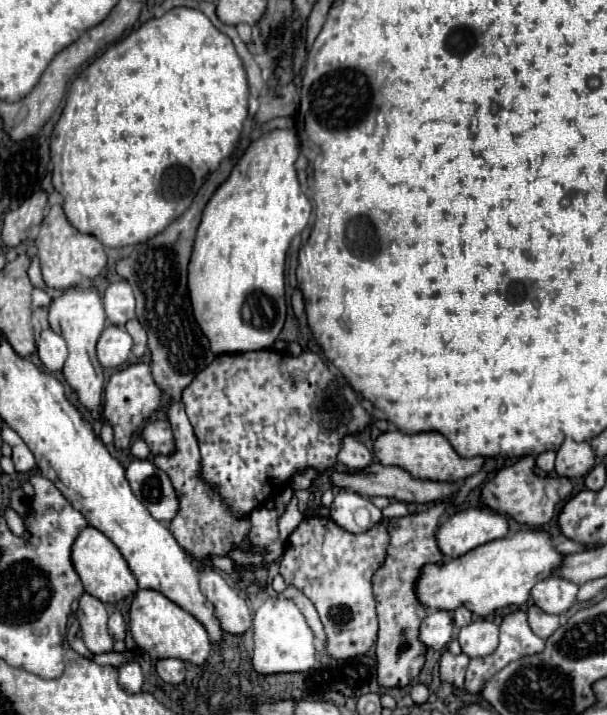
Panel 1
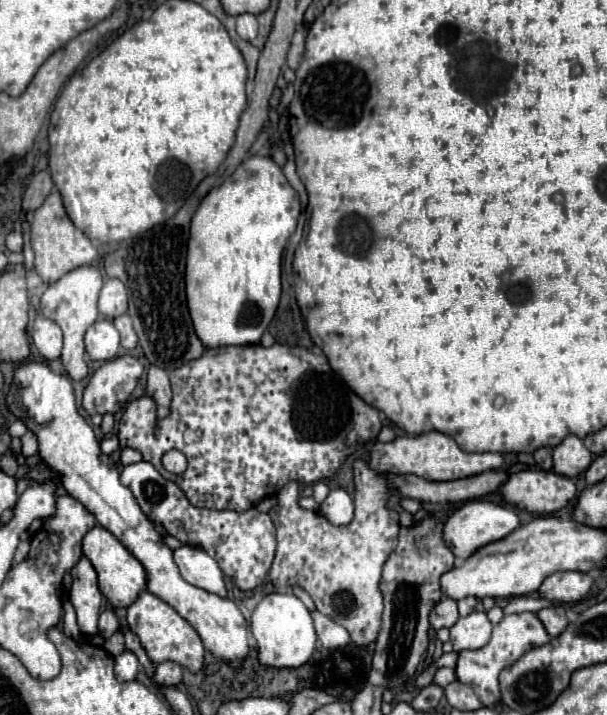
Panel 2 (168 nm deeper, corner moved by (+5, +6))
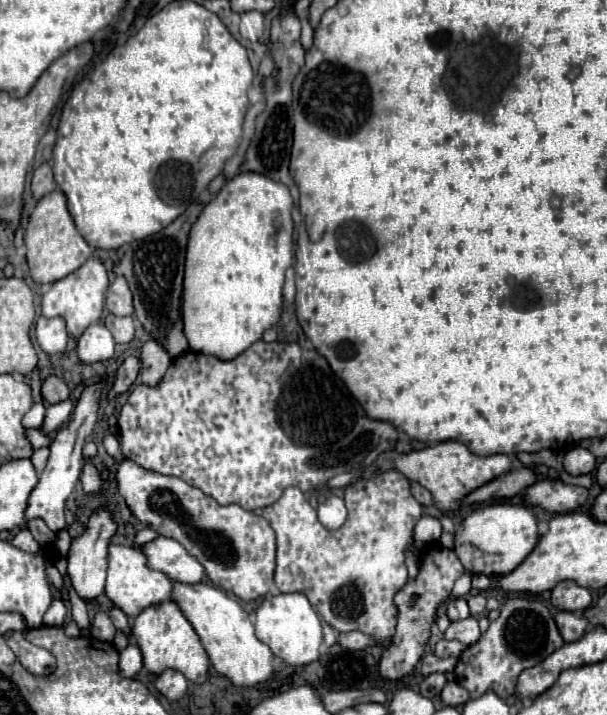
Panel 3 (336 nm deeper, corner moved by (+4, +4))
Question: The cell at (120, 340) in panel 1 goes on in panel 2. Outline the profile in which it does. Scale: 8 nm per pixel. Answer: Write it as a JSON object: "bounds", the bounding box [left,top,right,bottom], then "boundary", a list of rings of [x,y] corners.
{"bounds":[84,319,120,361],"boundary":[[[100,319],[86,331],[84,343],[90,359],[110,361],[120,349],[120,333],[110,319]]]}

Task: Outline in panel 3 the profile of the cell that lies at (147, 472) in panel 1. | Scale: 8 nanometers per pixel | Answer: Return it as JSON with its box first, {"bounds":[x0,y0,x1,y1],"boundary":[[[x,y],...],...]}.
{"bounds":[115,457,275,601],"boundary":[[[127,457],[121,463],[117,463],[115,483],[129,511],[159,535],[179,541],[187,549],[187,553],[191,553],[191,557],[195,557],[203,565],[205,575],[215,587],[233,593],[241,601],[255,601],[269,593],[275,573],[275,531],[263,517],[245,511],[239,505],[219,505],[213,497],[205,495],[193,485],[187,485],[183,479],[161,475],[157,471],[147,471]]]}

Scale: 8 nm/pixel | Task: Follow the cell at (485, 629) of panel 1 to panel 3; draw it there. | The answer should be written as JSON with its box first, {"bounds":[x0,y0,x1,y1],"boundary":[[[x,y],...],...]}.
{"bounds":[443,617,481,645],"boundary":[[[467,617],[463,621],[453,621],[447,631],[443,633],[445,639],[457,639],[463,645],[473,645],[479,641],[481,633],[479,633],[479,623],[475,617]]]}

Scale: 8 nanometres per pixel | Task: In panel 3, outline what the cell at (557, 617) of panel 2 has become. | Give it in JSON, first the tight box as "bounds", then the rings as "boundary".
{"bounds":[555,611,589,641],"boundary":[[[569,611],[557,613],[555,621],[557,621],[557,627],[565,641],[577,641],[579,637],[583,637],[583,633],[587,631],[587,625],[589,625],[589,621],[583,615],[569,613]]]}

